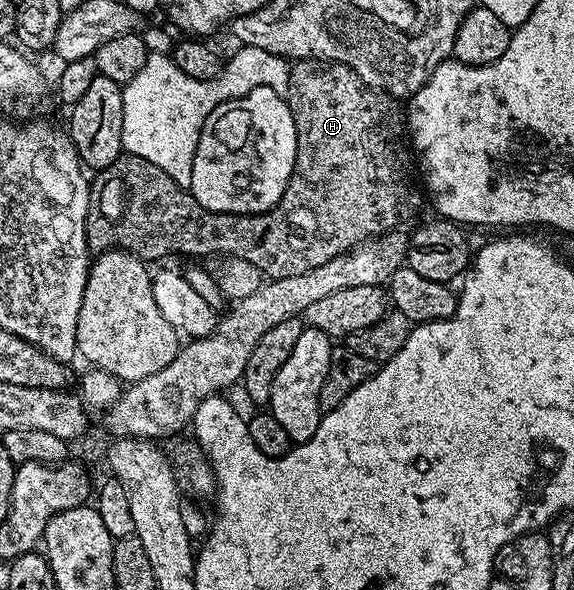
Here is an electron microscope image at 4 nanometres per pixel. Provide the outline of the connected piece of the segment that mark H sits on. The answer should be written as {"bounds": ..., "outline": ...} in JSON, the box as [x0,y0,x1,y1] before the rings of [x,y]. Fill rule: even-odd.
{"bounds":[87,61,425,280],"outline":[[[299,61],[290,68],[290,72],[291,76],[289,77],[285,98],[289,109],[293,113],[295,128],[299,134],[297,137],[297,157],[295,158],[295,168],[291,174],[289,185],[285,189],[281,201],[277,201],[275,207],[269,211],[264,211],[261,215],[230,215],[229,213],[210,211],[202,207],[193,198],[188,188],[177,185],[177,181],[173,181],[173,177],[169,177],[169,173],[157,169],[157,165],[153,165],[153,161],[145,161],[145,157],[124,153],[120,155],[117,161],[113,161],[113,165],[109,165],[105,170],[98,172],[94,176],[95,179],[90,180],[91,196],[89,197],[89,209],[87,210],[88,252],[96,257],[102,255],[105,251],[139,249],[142,243],[147,243],[151,239],[151,223],[159,223],[159,251],[161,254],[221,255],[220,257],[244,259],[249,265],[253,265],[261,271],[268,280],[273,280],[296,276],[299,273],[308,273],[309,270],[316,269],[319,265],[325,265],[327,261],[333,260],[338,255],[355,250],[360,244],[366,243],[376,236],[383,236],[389,231],[402,228],[404,226],[402,223],[406,219],[411,219],[418,213],[423,199],[425,203],[425,195],[421,187],[421,192],[419,192],[419,187],[415,184],[415,171],[411,168],[412,152],[409,150],[409,143],[405,138],[405,111],[400,100],[396,99],[394,95],[386,95],[383,91],[376,91],[374,87],[367,86],[367,83],[361,81],[361,77],[357,77],[357,73],[353,73],[353,69],[349,69],[349,65],[344,63]]]}

